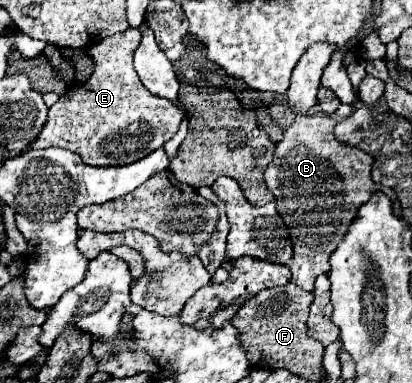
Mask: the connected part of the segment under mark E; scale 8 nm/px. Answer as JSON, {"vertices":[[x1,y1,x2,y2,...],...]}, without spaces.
{"vertices":[[128,29,92,45,88,49,94,61,92,77,86,83,70,85,66,95,50,107,44,131,32,147,62,147,80,155,80,159,92,167,128,165,164,147,164,143,176,135,182,115,168,99,152,95,140,83,132,65,138,43,140,31]]}

